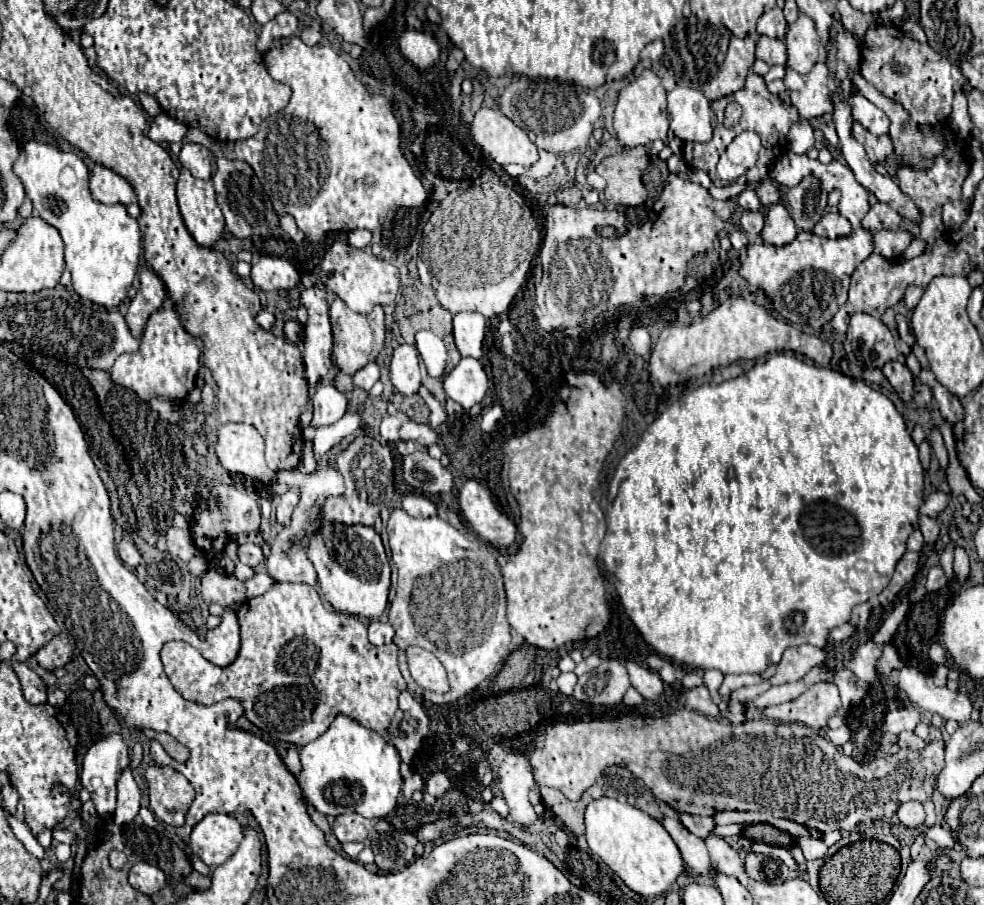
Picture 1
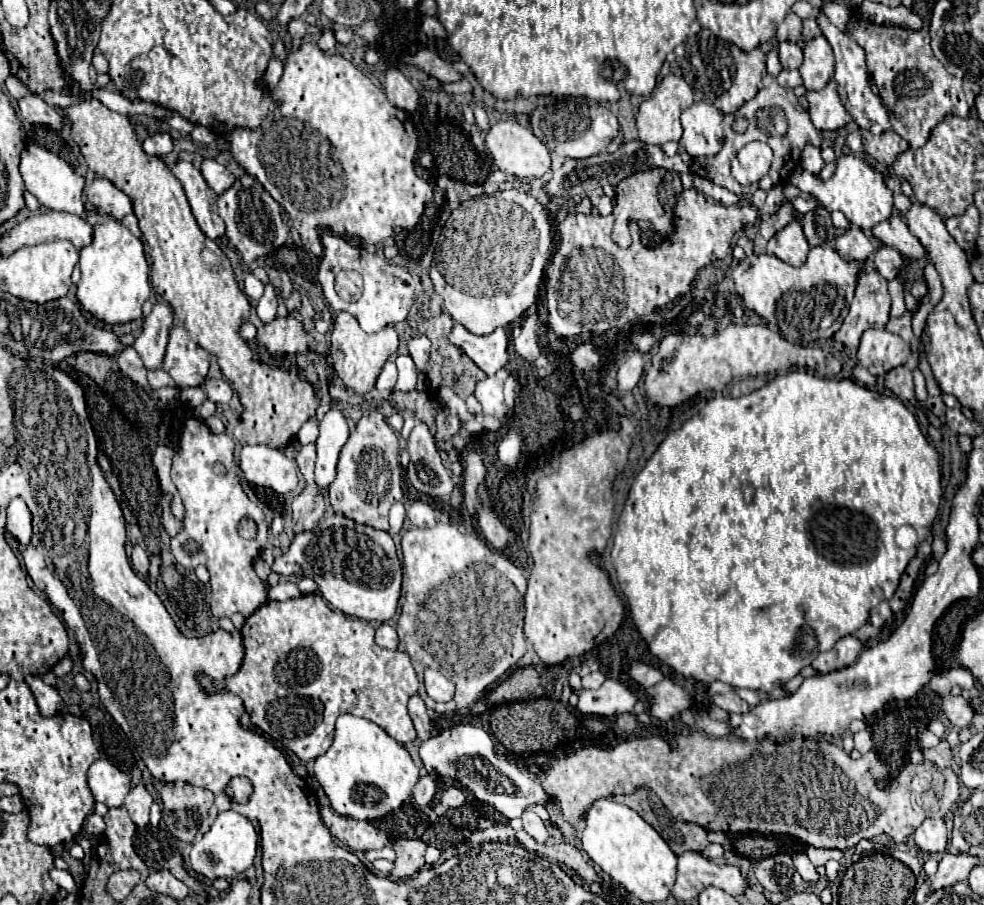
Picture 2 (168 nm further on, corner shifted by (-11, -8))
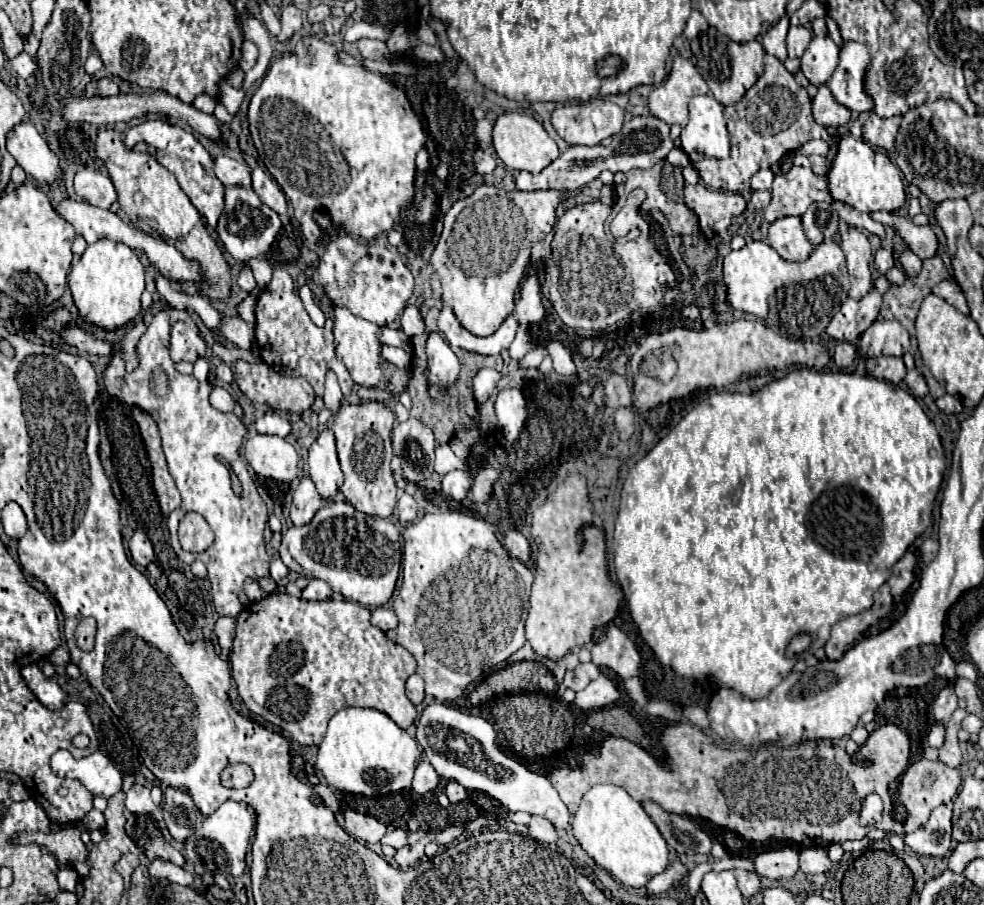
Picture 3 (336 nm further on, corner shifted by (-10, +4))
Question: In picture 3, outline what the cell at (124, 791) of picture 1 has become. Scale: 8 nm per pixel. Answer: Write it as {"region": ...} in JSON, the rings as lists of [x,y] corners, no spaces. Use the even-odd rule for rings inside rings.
{"region":[[[136,783],[126,793],[126,809],[132,811],[132,813],[152,813],[154,803],[152,803],[152,797],[150,797],[150,789]]]}

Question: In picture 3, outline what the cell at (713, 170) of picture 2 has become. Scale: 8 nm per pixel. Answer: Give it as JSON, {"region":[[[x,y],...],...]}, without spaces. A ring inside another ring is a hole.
{"region":[[[766,55],[764,75],[746,95],[738,103],[724,107],[724,119],[730,133],[728,159],[710,159],[700,153],[690,153],[690,161],[698,169],[700,179],[712,189],[728,189],[746,195],[750,191],[748,181],[758,169],[772,167],[784,155],[794,153],[812,139],[828,139],[828,131],[812,117],[806,89],[794,81],[794,75],[788,73],[774,55]]]}

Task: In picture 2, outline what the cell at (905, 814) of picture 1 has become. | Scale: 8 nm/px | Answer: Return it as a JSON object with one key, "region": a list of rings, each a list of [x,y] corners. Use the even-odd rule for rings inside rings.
{"region":[[[939,817],[925,819],[921,827],[915,831],[913,839],[915,839],[915,845],[925,853],[943,853],[949,841],[945,821]]]}

